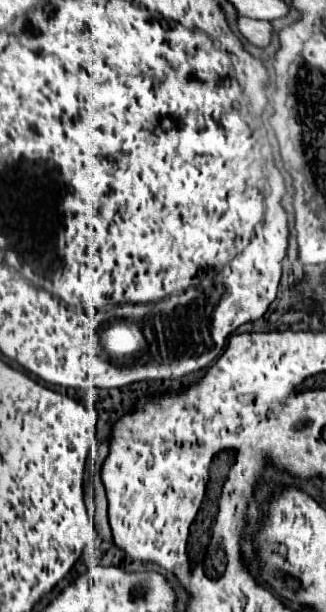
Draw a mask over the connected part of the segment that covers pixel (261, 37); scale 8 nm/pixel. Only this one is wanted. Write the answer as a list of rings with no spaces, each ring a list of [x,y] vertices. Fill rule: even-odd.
[[[239,18],[239,34],[259,48],[267,48],[273,36],[273,24],[253,18]]]

